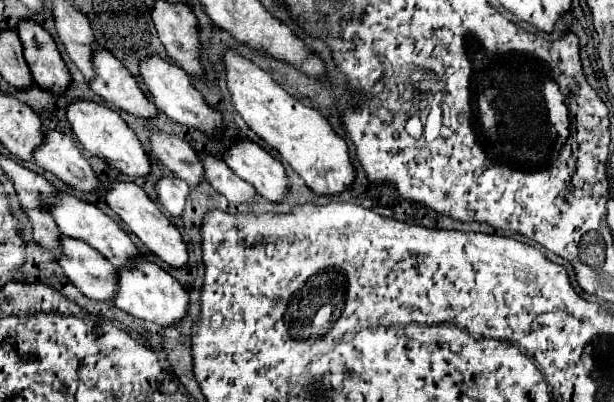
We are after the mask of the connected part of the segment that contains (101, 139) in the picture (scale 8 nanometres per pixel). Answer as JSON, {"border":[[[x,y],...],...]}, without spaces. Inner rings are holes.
{"border":[[[75,100],[67,104],[65,114],[71,124],[71,130],[75,132],[75,136],[79,138],[79,142],[89,154],[103,158],[107,164],[111,164],[113,168],[121,170],[127,176],[145,176],[149,172],[151,158],[147,156],[137,136],[127,128],[123,118],[115,110],[105,108],[103,104],[93,102],[93,100]]]}

